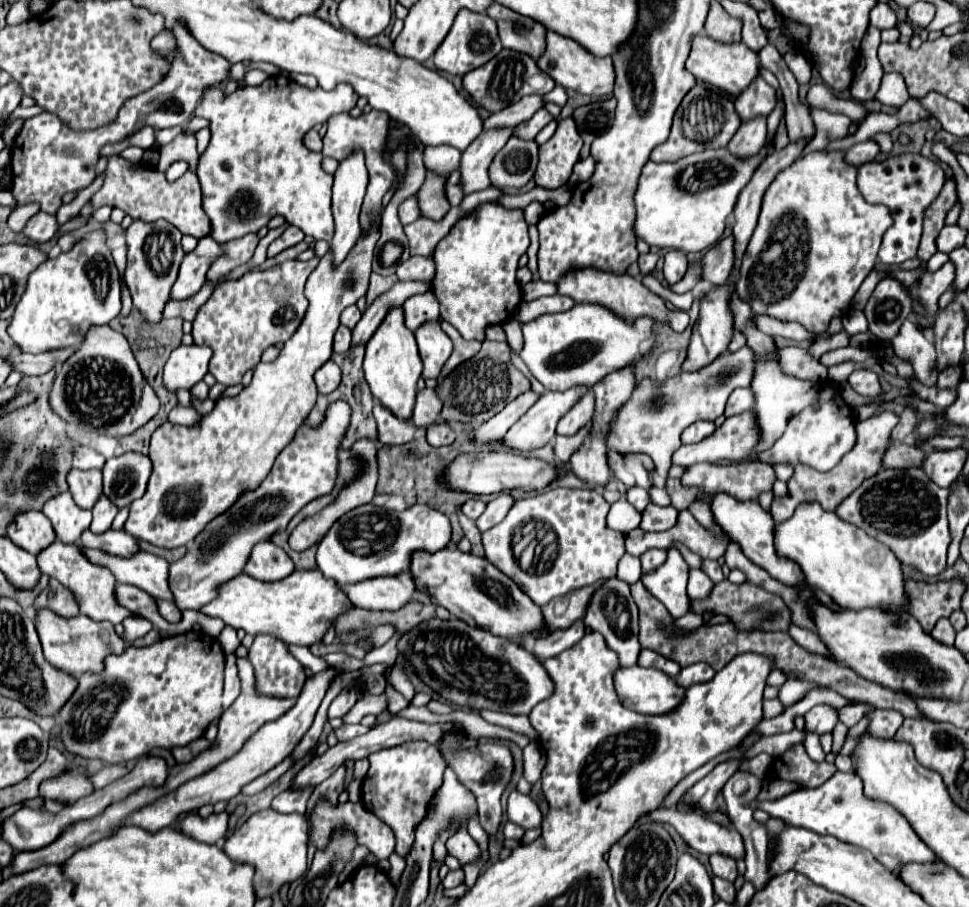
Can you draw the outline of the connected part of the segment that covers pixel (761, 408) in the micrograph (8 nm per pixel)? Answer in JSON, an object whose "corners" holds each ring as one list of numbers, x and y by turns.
{"corners":[[733,288,731,296,729,296,729,308,733,314,733,328,735,332,741,332,747,338,747,346,755,352,755,374,751,380,751,390,755,396,755,404,753,404,753,414,755,414,755,422,759,428,759,442,753,448,755,454,771,448,785,432,787,422,797,416,799,412,803,412,805,408,813,406,817,408,817,400,819,400,819,386,815,386,813,382,795,378,791,374,785,374,777,362,777,346,775,346,775,338,769,334,763,334,757,326,755,326,755,314,751,310,751,306,739,298,737,290]]}

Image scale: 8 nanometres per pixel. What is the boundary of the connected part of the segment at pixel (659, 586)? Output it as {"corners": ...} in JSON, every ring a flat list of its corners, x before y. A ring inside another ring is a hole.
{"corners":[[659,566,651,572,641,574,643,586,663,602,673,618,687,614,687,572,671,570,671,566]]}

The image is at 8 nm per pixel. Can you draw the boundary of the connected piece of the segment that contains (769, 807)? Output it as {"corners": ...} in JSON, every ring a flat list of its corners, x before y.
{"corners":[[837,772,833,778,829,778,825,784,817,788,801,788,777,800,753,800,749,808,763,810,771,818,779,818,789,826,807,828,815,834,829,834,841,842,861,846,869,850,875,856,875,860,883,864,887,870,893,870,897,864,903,862,937,860,901,812,897,812,887,802,865,798,863,782,859,782,859,776,853,772]]}

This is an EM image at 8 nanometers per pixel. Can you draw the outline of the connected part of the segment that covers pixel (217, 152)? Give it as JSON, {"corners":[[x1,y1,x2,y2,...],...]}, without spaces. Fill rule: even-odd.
{"corners":[[271,76,261,86,247,86,225,96,221,88,203,92,203,98,195,110,197,118,211,122,211,142,197,160,197,176,203,192,203,210,211,220,211,238,217,244,225,244,247,234,257,234,269,224,273,216,283,216,291,226,297,226,315,240,333,238,331,216,331,182,333,176,321,168,321,152,311,152,303,144,305,132,315,124,323,124,331,114,349,112,357,104,359,96,349,84,337,84,333,90,307,88,285,76],[229,164,229,170,223,168]]}

